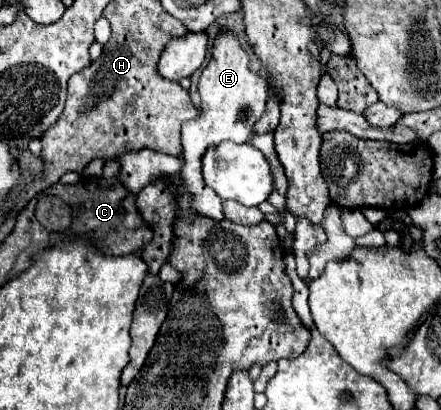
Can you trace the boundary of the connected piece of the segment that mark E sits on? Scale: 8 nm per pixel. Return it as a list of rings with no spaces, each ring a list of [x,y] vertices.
[[[223,33],[211,51],[211,61],[203,69],[199,79],[199,95],[201,95],[201,113],[197,119],[187,121],[183,125],[181,145],[183,145],[183,167],[181,181],[189,185],[189,193],[193,193],[193,209],[197,213],[205,213],[205,217],[213,217],[215,221],[223,221],[221,199],[213,189],[205,189],[205,181],[201,181],[201,157],[207,147],[219,145],[221,141],[247,143],[251,137],[251,127],[265,111],[265,103],[269,97],[269,85],[263,77],[249,71],[249,57],[239,45],[239,39],[233,33]]]

